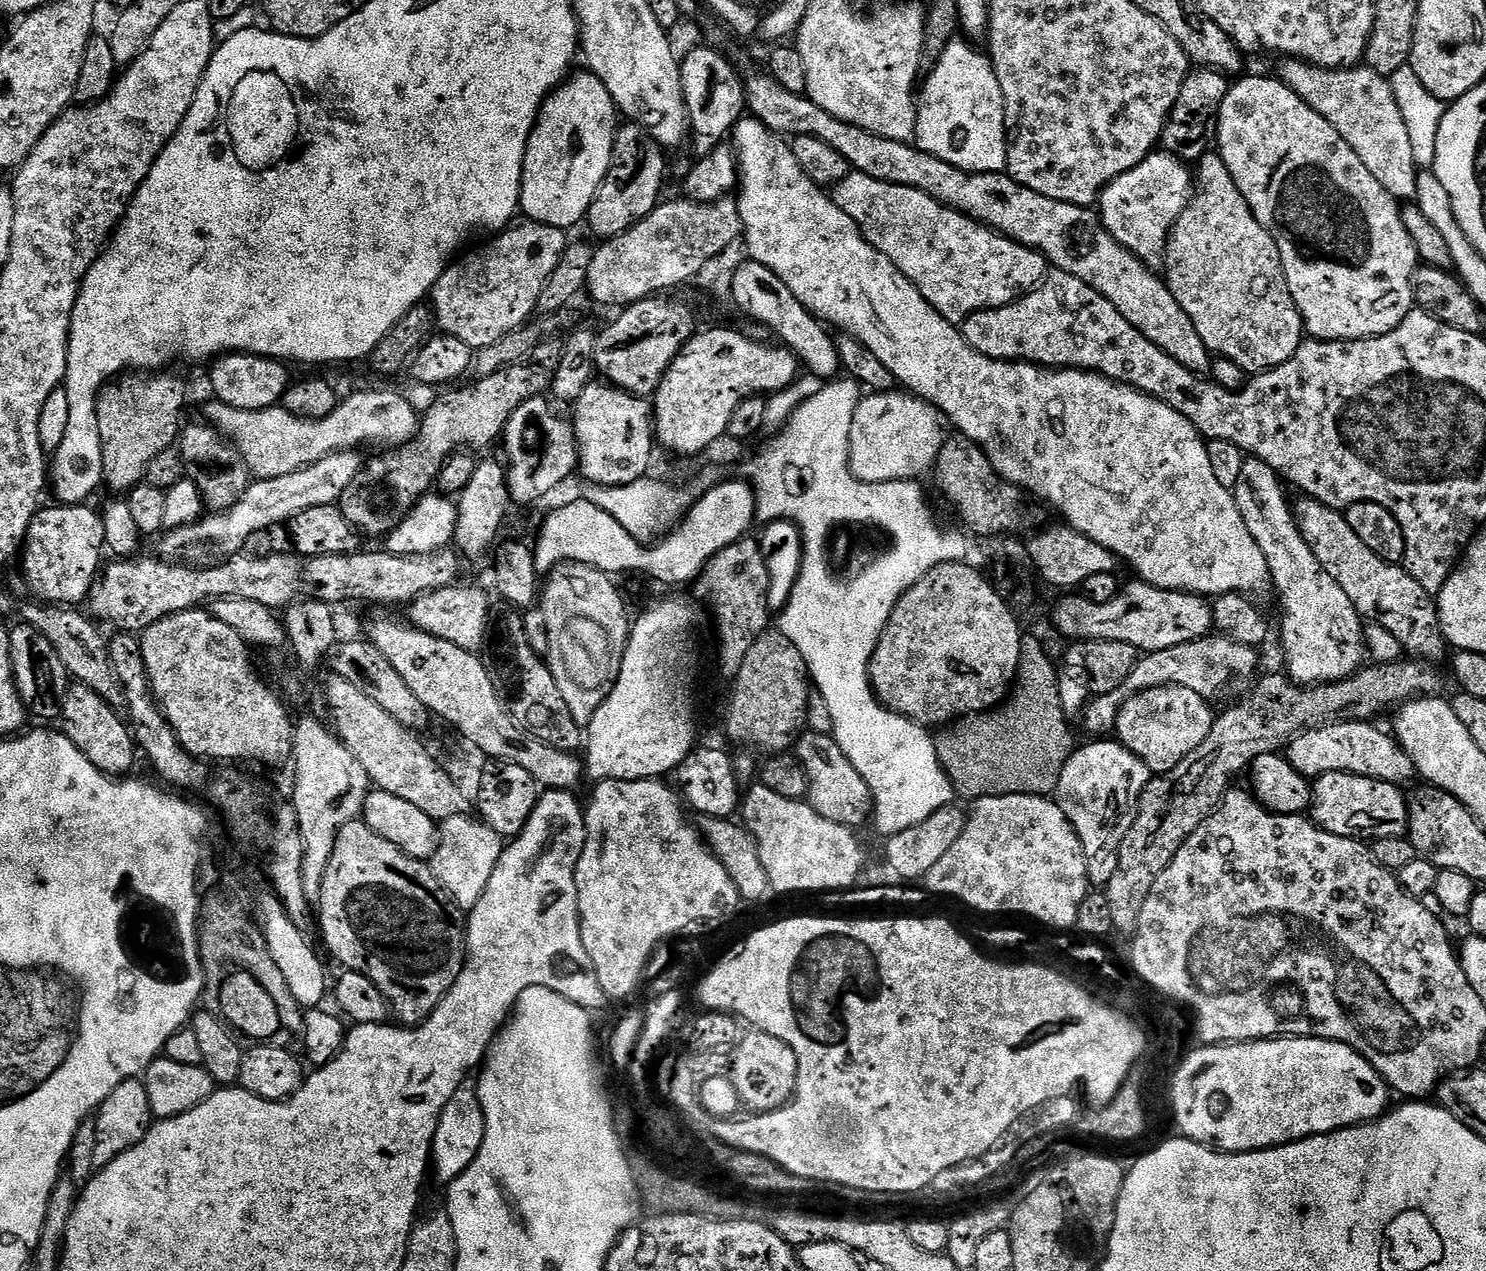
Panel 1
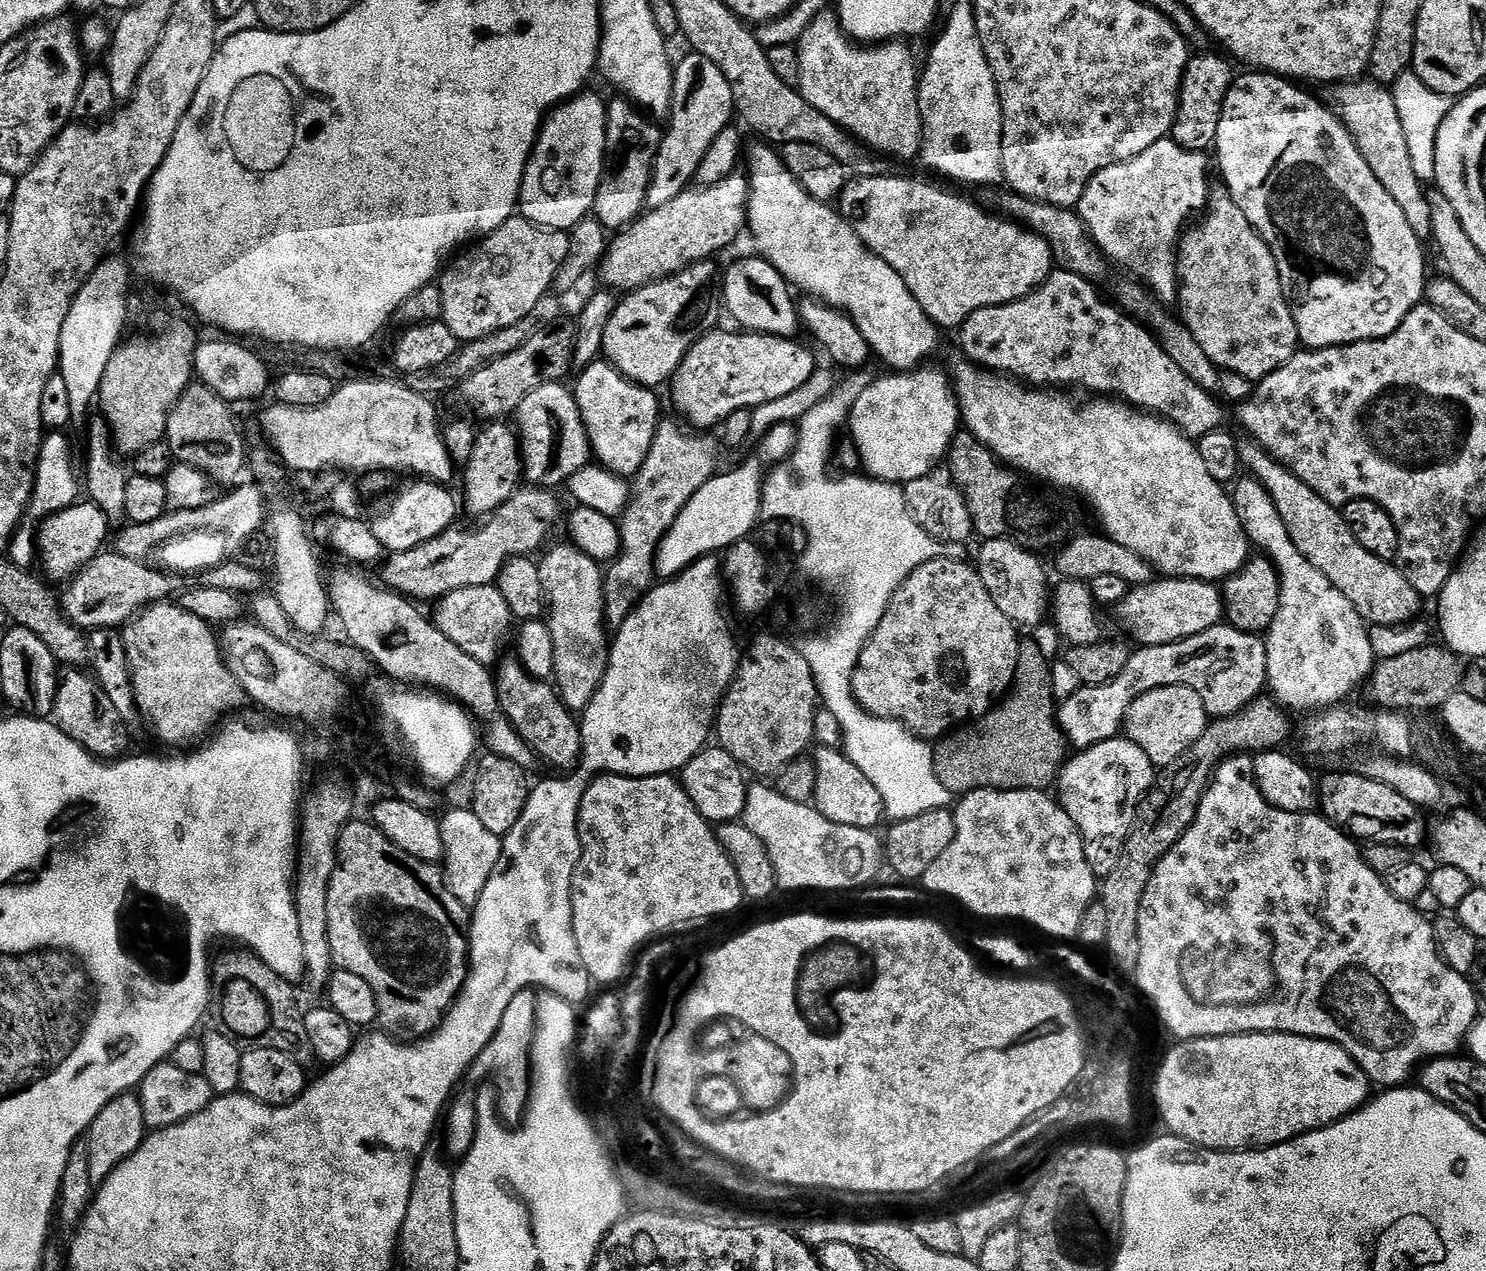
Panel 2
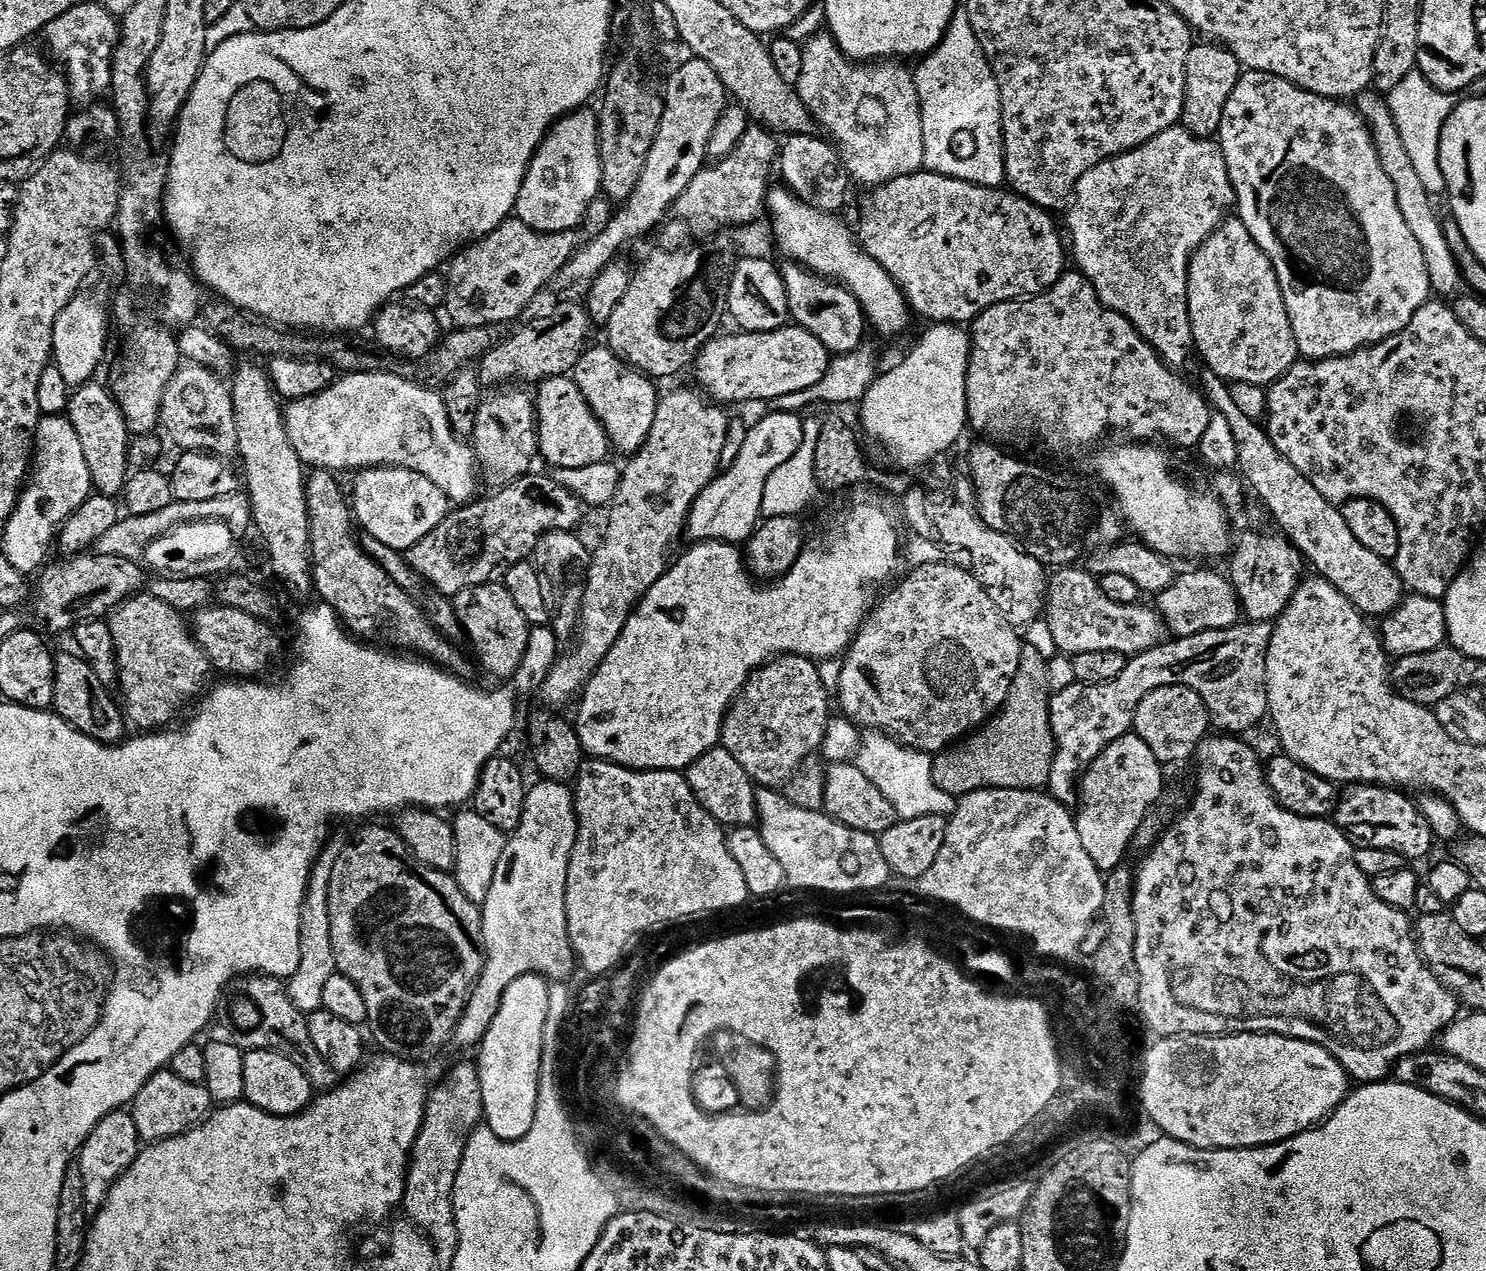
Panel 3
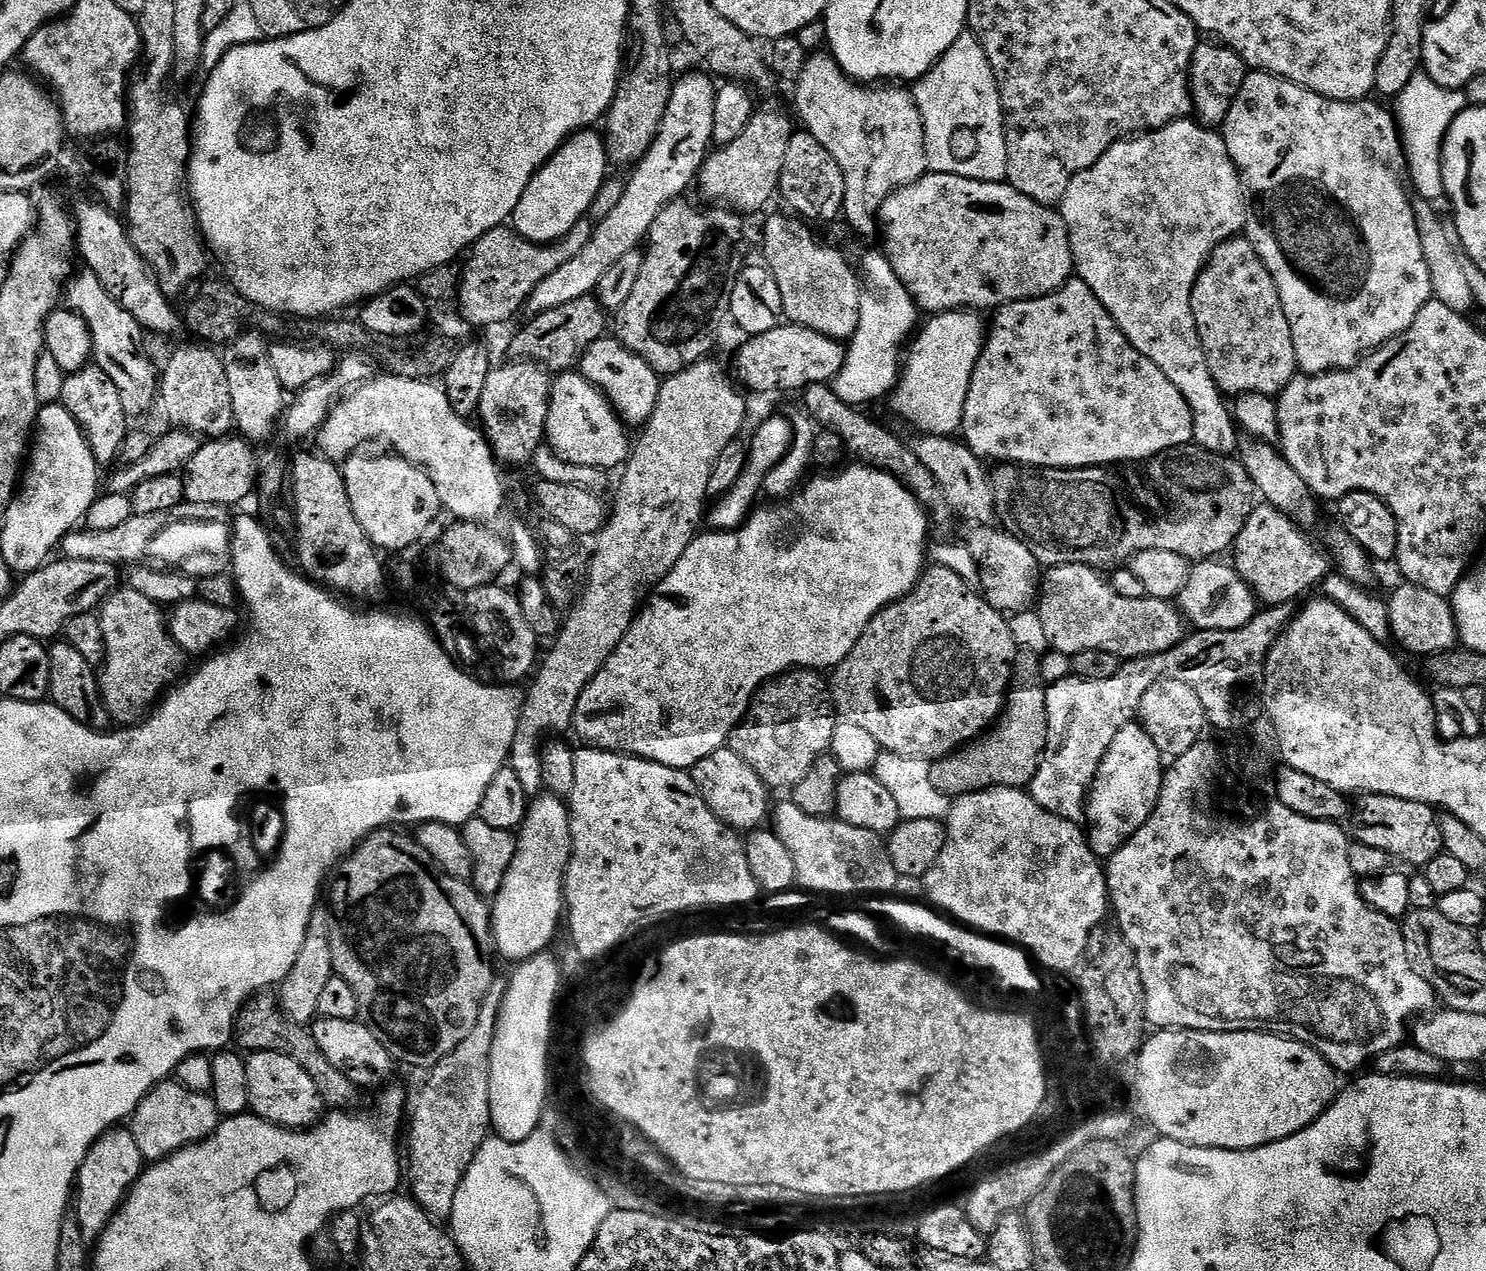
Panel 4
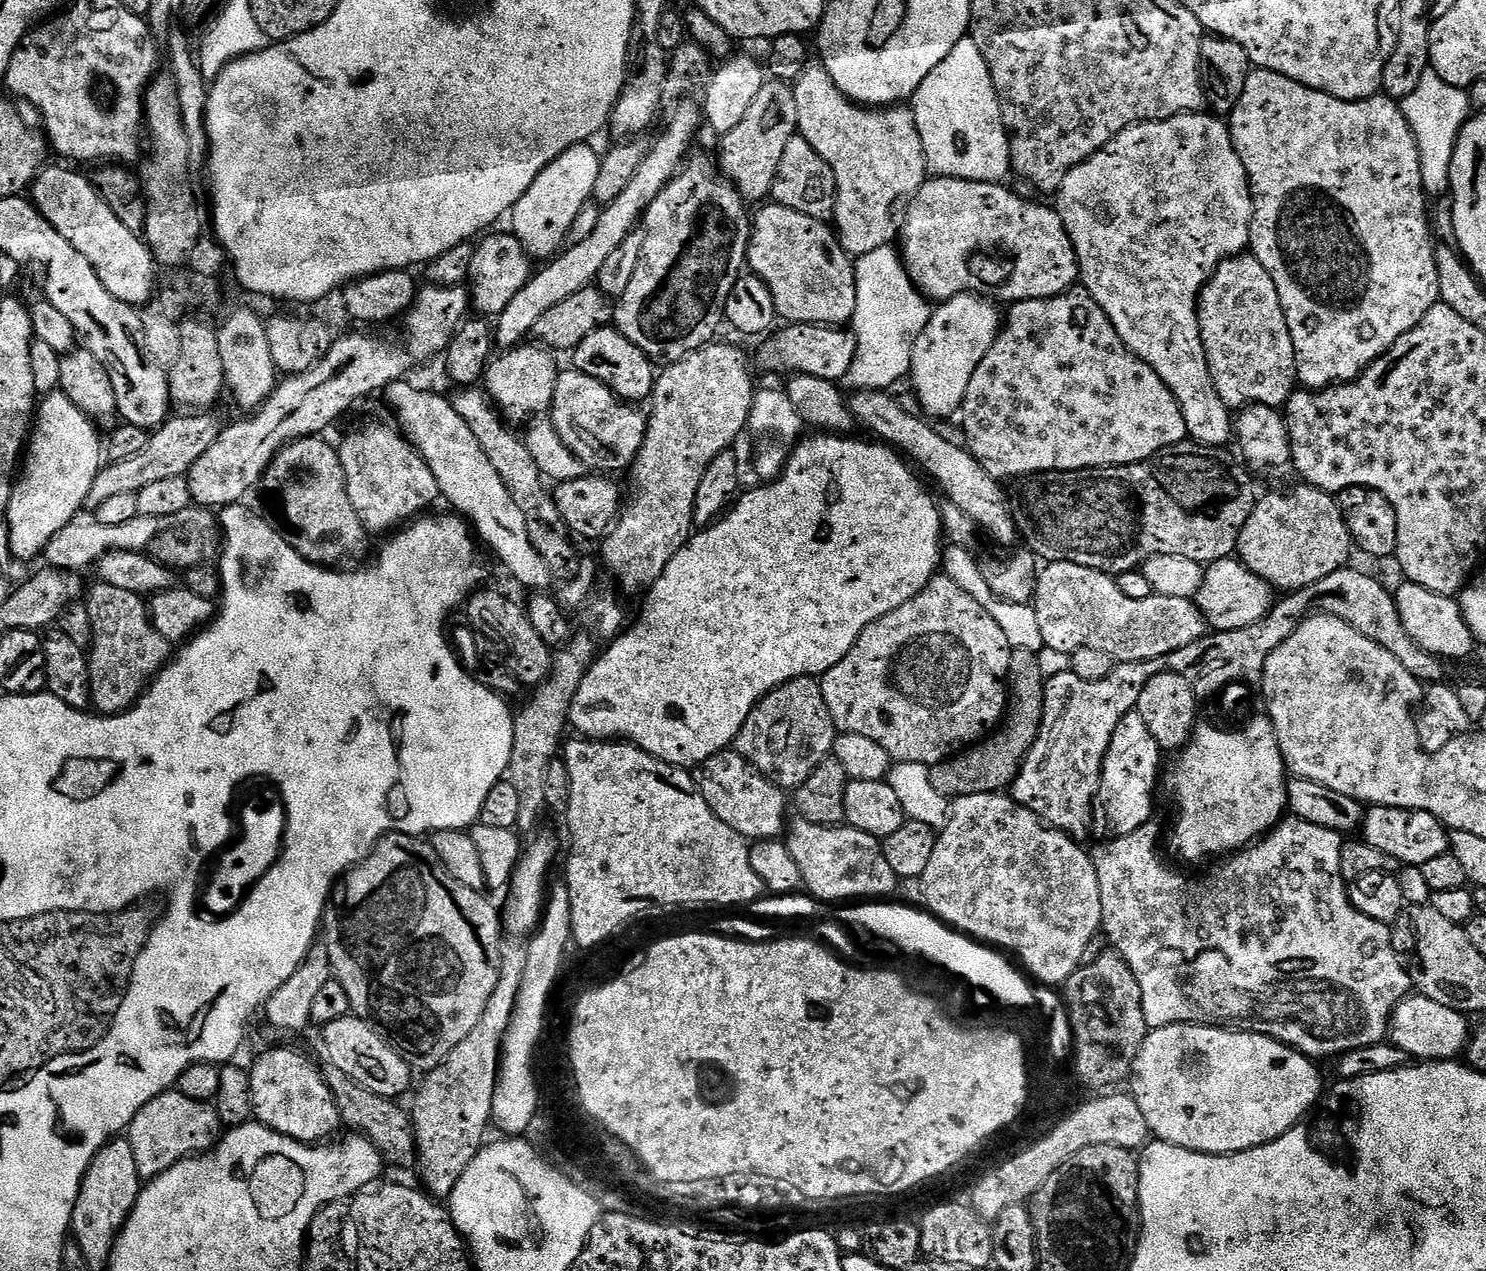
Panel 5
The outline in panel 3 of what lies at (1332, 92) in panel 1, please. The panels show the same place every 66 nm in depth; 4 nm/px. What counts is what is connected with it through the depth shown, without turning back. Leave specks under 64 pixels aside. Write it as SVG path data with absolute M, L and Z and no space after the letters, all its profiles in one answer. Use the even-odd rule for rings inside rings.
M1375 90L1361 92L1355 97L1354 107L1361 118L1368 123L1372 132L1372 141L1378 150L1378 158L1382 162L1382 170L1386 170L1386 178L1394 186L1398 194L1398 210L1402 210L1402 218L1406 218L1406 226L1410 226L1410 234L1422 246L1422 258L1426 258L1426 274L1430 274L1430 286L1433 293L1440 298L1455 297L1462 288L1462 277L1458 262L1443 233L1442 216L1436 213L1434 198L1422 186L1414 166L1410 163L1410 154L1406 154L1406 145L1402 143L1402 134L1398 134L1398 126L1394 122L1394 114L1390 110L1387 99Z

